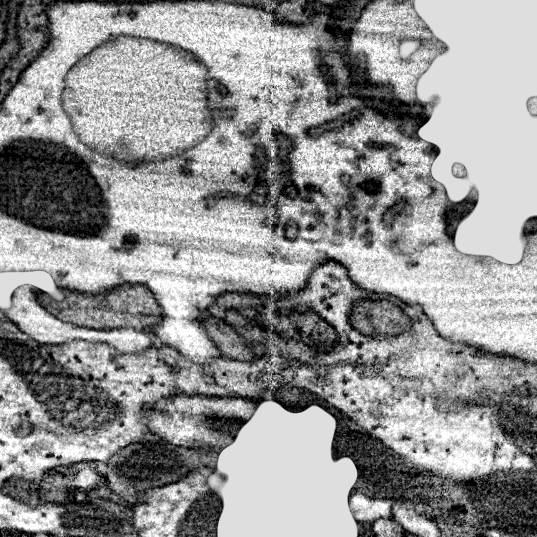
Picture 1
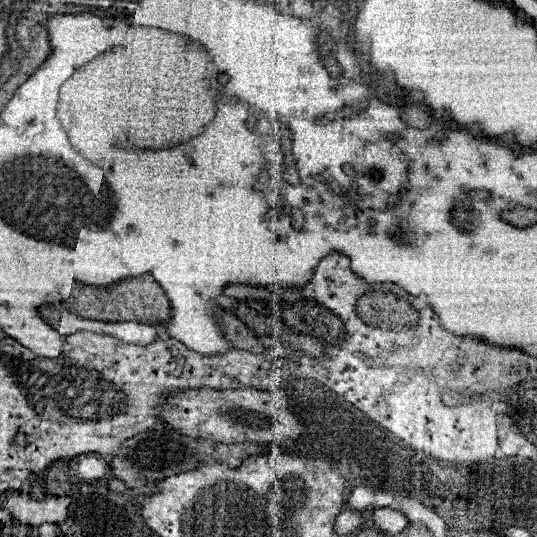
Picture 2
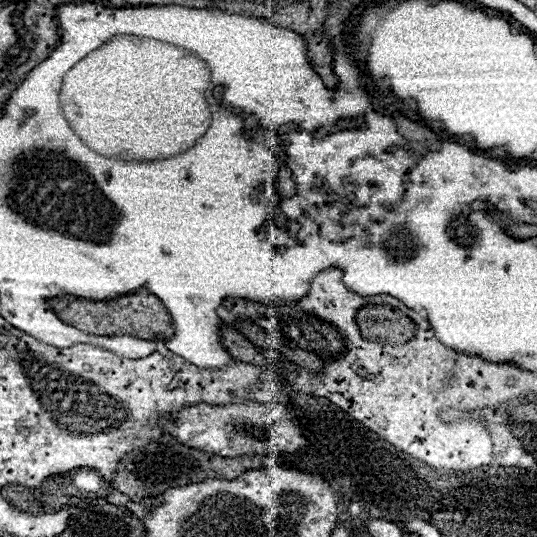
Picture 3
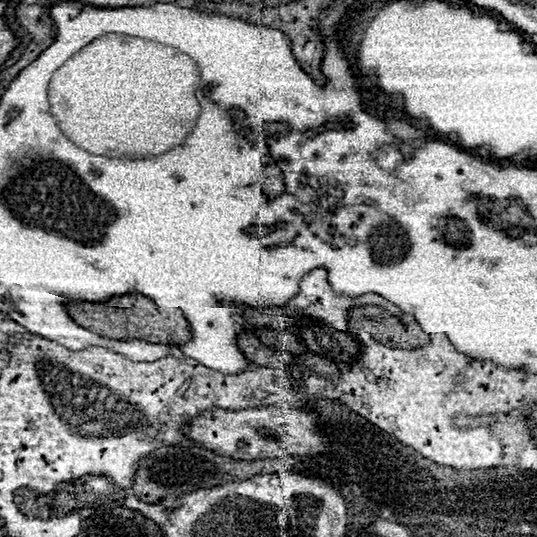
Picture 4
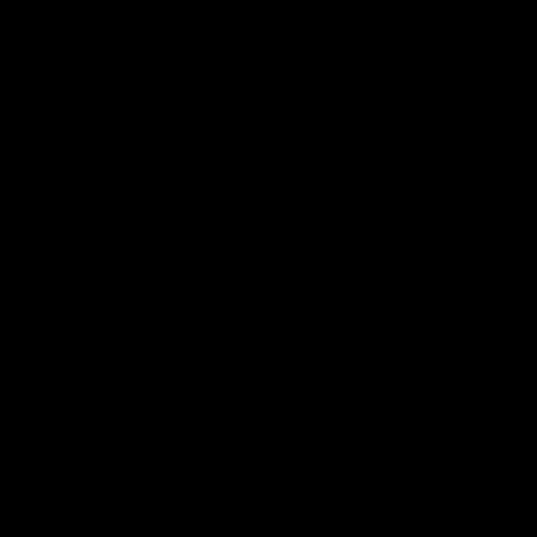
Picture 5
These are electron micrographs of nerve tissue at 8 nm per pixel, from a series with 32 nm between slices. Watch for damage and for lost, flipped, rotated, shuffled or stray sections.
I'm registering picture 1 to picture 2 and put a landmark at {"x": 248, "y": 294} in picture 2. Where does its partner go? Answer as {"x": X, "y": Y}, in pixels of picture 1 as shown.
{"x": 244, "y": 305}

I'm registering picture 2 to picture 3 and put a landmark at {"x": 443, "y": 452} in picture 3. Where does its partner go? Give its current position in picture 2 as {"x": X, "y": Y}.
{"x": 447, "y": 441}

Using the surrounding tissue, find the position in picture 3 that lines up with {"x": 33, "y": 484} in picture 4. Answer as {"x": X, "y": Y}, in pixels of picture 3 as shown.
{"x": 21, "y": 482}

